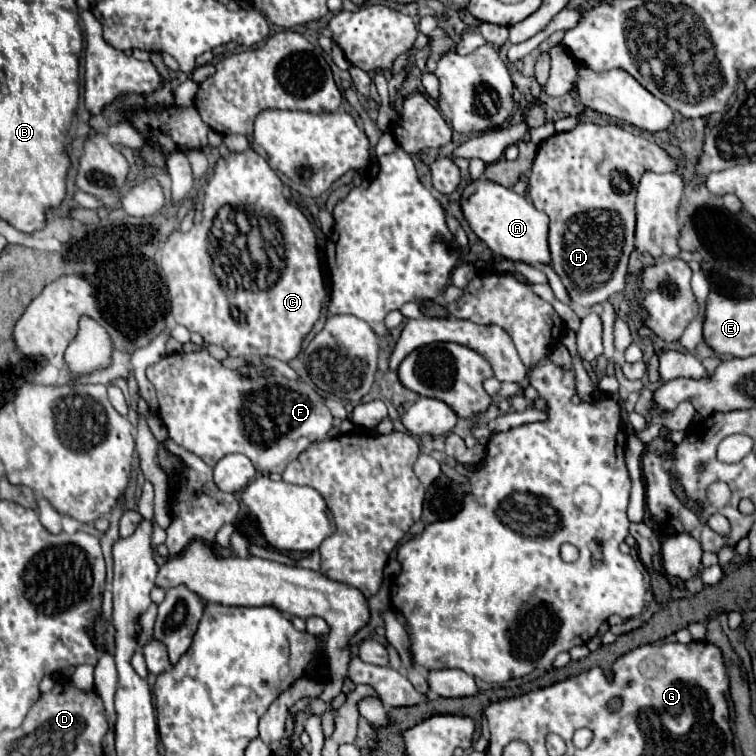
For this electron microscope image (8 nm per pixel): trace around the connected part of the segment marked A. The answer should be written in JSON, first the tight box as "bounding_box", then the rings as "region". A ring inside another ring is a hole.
{"bounding_box":[461,179,551,265],"region":[[[487,179],[471,181],[461,197],[463,215],[469,221],[469,227],[477,237],[499,257],[521,261],[527,265],[551,265],[549,253],[549,217],[543,211],[537,211],[523,195],[517,195],[513,189],[497,185]]]}

